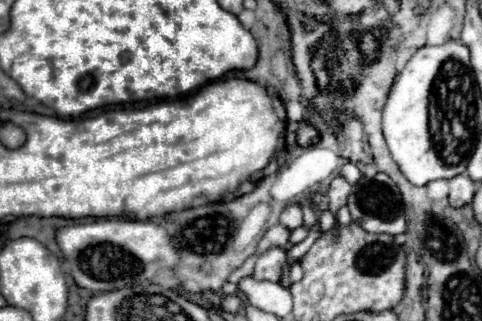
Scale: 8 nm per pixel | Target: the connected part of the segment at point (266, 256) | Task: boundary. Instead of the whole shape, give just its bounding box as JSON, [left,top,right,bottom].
[252,248,288,282]

